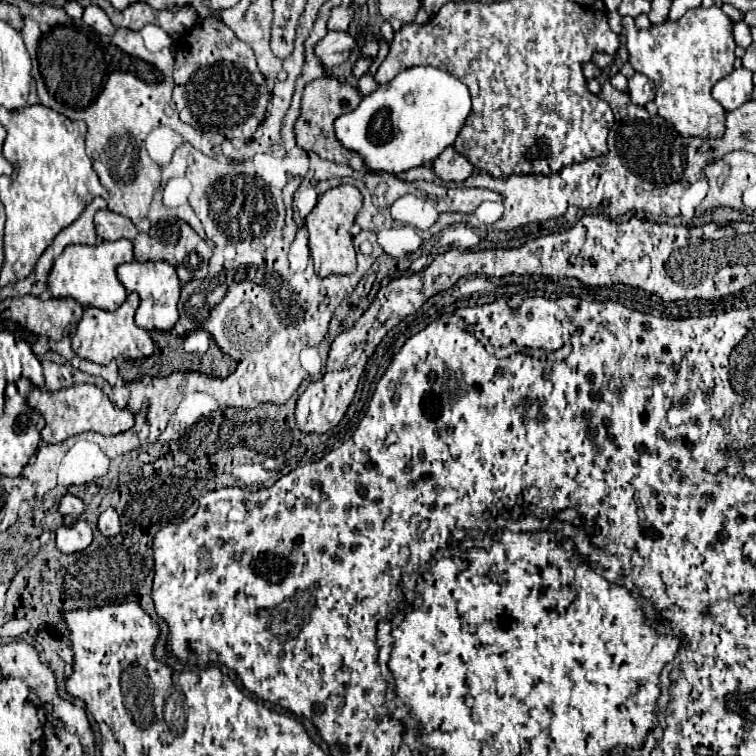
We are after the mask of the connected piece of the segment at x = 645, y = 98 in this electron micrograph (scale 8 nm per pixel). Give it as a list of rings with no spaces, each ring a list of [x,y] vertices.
[[[636,72],[636,74],[628,80],[628,84],[630,84],[628,94],[630,94],[630,98],[632,98],[634,104],[646,106],[646,102],[654,100],[654,82],[652,82],[648,76]]]

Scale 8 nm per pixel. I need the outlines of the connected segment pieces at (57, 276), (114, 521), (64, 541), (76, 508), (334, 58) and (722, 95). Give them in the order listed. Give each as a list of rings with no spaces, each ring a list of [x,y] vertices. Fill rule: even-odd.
[[[124,238],[116,242],[102,242],[96,246],[66,246],[52,264],[48,276],[48,290],[52,298],[74,298],[84,308],[96,306],[112,312],[126,300],[126,288],[116,278],[116,268],[132,260],[132,244]]]
[[[106,508],[98,518],[98,530],[102,536],[116,536],[120,532],[120,516],[114,508]]]
[[[76,520],[72,524],[62,524],[56,530],[56,548],[62,554],[74,554],[88,548],[92,542],[92,528],[84,520]]]
[[[66,494],[66,496],[60,500],[60,504],[58,504],[58,512],[60,512],[62,516],[72,516],[72,518],[76,518],[76,516],[80,516],[80,514],[84,512],[84,502],[82,502],[78,496]]]
[[[328,32],[314,46],[314,54],[326,70],[332,70],[332,66],[338,66],[344,60],[348,60],[348,54],[352,52],[354,46],[356,38],[352,38],[348,32]]]
[[[734,70],[726,78],[718,80],[712,86],[712,98],[718,100],[724,110],[736,110],[744,102],[750,100],[752,94],[752,72],[750,70]]]

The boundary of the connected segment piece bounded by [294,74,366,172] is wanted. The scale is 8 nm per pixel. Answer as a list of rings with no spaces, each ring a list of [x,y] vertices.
[[[326,74],[318,80],[312,80],[306,84],[304,88],[304,94],[302,94],[302,104],[300,104],[300,116],[294,124],[294,134],[296,134],[296,144],[300,148],[304,148],[306,152],[316,152],[320,158],[324,160],[330,160],[330,162],[336,162],[336,164],[348,164],[352,166],[354,170],[358,172],[366,172],[366,166],[364,166],[364,160],[358,156],[358,154],[352,154],[350,150],[344,150],[340,146],[340,142],[336,142],[336,136],[334,136],[334,126],[332,122],[348,112],[348,110],[354,110],[358,104],[360,104],[360,94],[354,86],[346,84],[346,82],[340,82],[336,76],[332,74]]]

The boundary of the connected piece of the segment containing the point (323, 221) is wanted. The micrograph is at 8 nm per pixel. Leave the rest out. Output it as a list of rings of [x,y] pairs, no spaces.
[[[342,184],[324,192],[318,198],[318,204],[314,206],[314,210],[306,216],[304,228],[308,230],[310,256],[314,260],[314,268],[320,278],[326,278],[332,274],[352,274],[356,270],[356,252],[352,246],[350,228],[360,208],[362,208],[362,194],[358,192],[358,188],[350,184]]]

